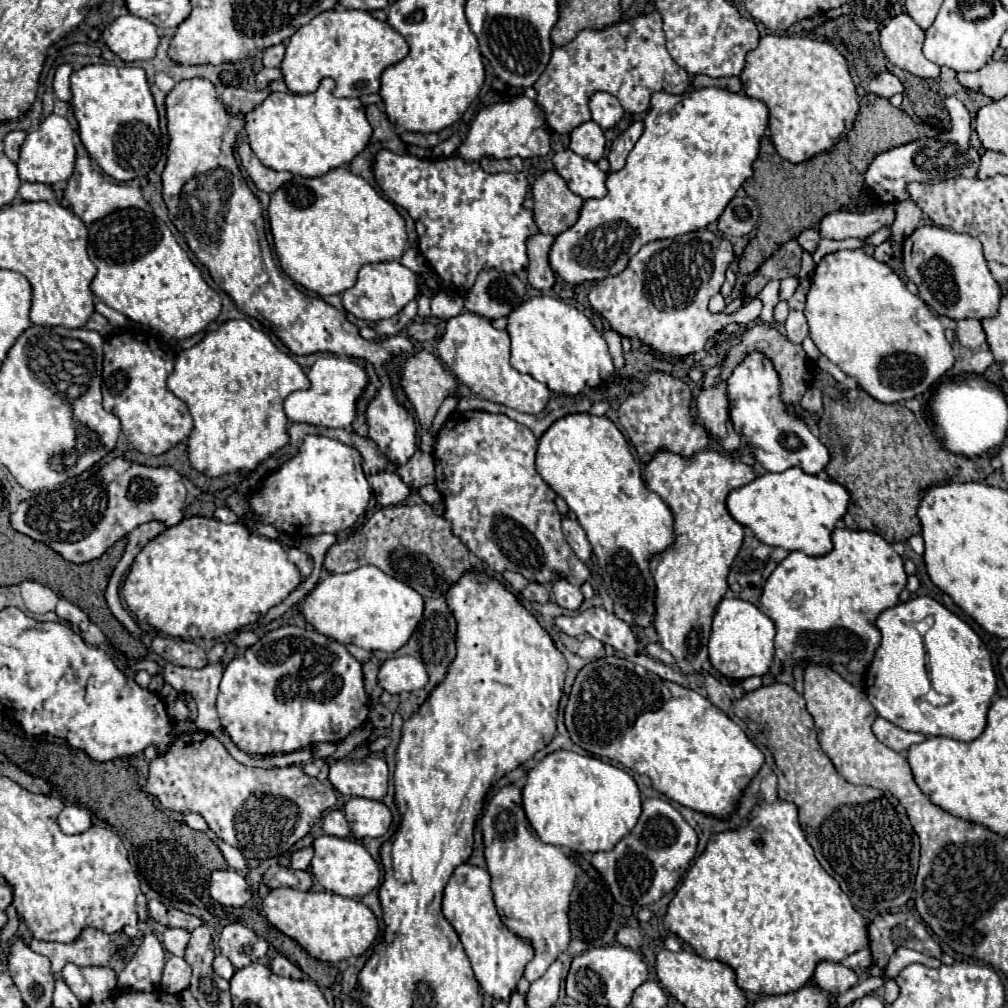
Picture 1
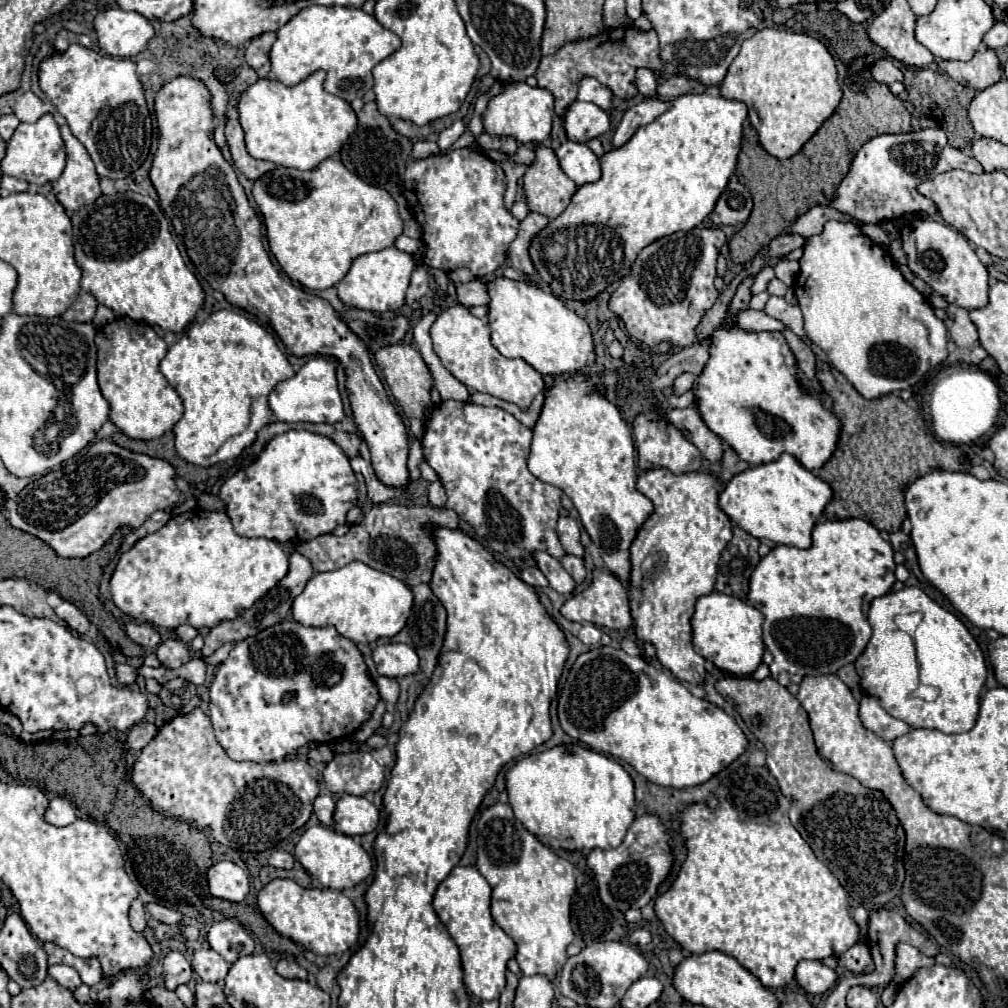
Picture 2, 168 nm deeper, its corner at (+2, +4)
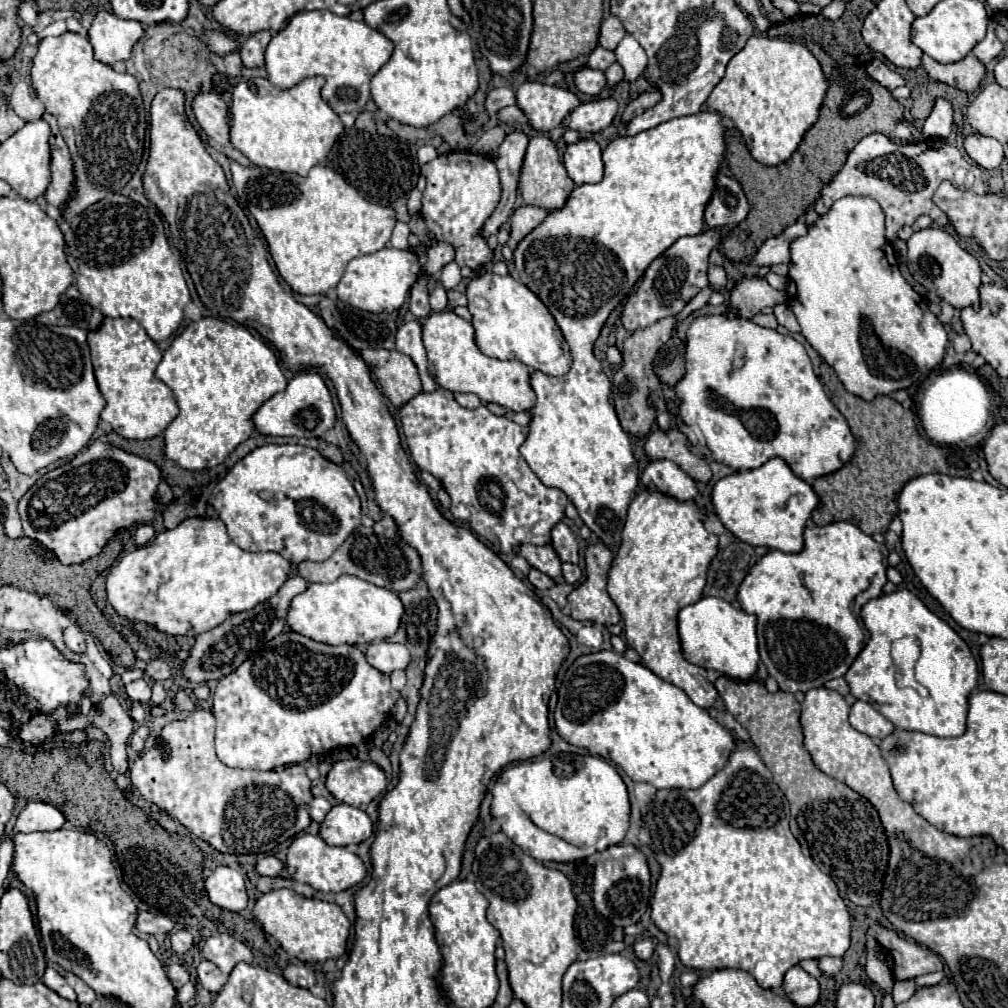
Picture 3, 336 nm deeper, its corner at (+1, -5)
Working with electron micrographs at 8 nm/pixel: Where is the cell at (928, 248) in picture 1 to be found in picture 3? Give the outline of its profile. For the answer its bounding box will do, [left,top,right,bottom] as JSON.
[908,228,980,310]

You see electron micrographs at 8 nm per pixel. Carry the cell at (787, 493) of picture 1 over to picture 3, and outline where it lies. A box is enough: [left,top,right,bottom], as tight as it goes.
[712,458,818,554]

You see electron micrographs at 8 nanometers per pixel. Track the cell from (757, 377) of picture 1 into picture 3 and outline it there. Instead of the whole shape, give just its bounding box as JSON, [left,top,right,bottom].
[676,316,854,482]

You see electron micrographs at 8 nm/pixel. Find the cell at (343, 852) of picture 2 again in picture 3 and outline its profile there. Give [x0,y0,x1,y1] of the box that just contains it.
[286,834,366,894]

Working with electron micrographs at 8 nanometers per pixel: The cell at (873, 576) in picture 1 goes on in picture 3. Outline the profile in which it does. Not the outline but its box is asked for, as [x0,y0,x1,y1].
[738,522,888,692]

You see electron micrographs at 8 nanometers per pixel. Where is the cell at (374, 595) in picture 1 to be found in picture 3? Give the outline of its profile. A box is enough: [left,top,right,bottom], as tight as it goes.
[288,576,404,644]

